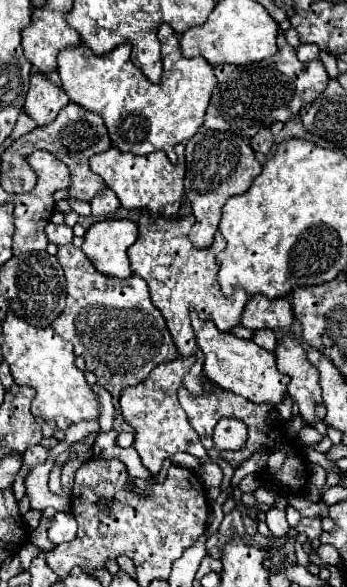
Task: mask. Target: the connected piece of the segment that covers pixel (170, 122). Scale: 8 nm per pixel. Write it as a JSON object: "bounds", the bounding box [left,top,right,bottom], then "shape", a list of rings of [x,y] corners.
{"bounds":[58,24,216,162],"shape":[[[168,24],[158,26],[158,40],[162,44],[164,72],[160,84],[152,84],[130,60],[131,45],[116,46],[108,54],[94,54],[84,44],[64,48],[58,56],[58,74],[62,88],[72,102],[96,112],[104,118],[110,140],[122,152],[150,154],[154,150],[166,152],[176,162],[174,146],[190,140],[204,122],[204,112],[216,86],[214,68],[204,58],[184,58],[178,46],[178,36]]]}

